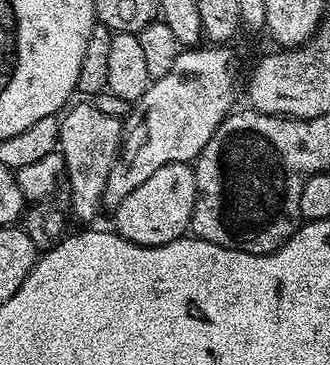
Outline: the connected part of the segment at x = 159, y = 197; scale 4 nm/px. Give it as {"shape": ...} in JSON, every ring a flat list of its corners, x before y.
{"shape":[[179,161,166,163,166,167,158,167,142,187,134,187,122,203,115,206,115,232,125,237,130,243,138,243,146,247,158,247,166,243,174,243,189,232,192,223,192,212,196,202,196,170,191,164]]}

